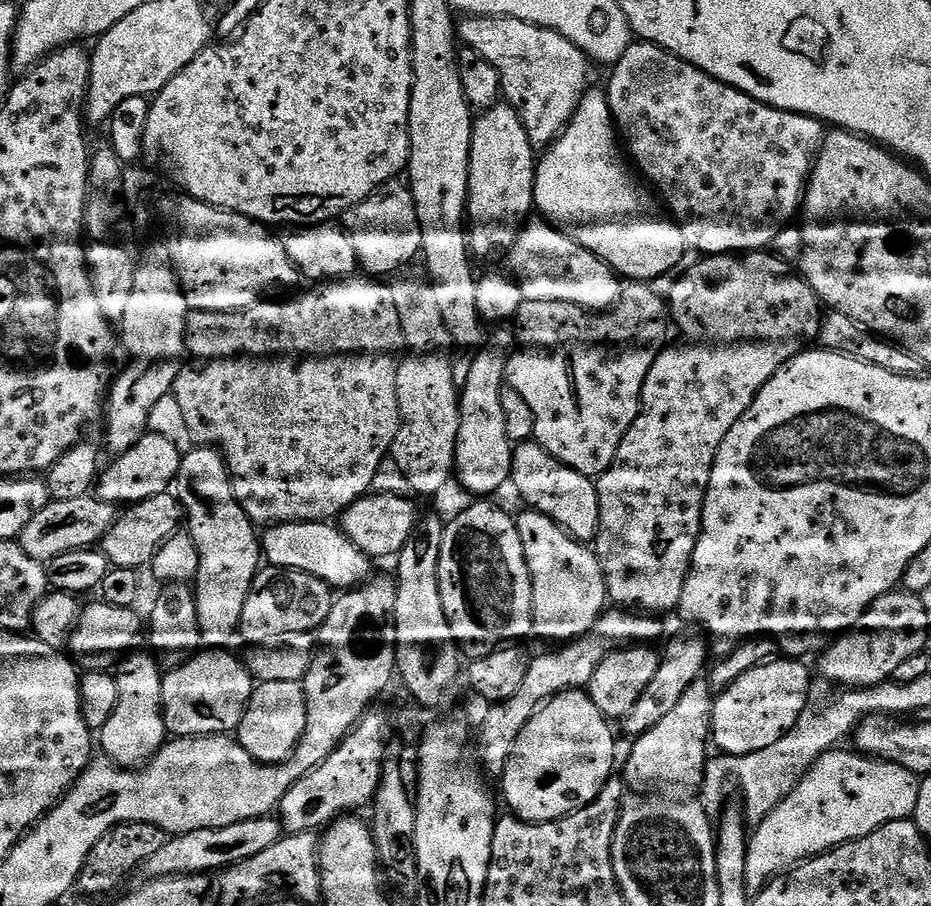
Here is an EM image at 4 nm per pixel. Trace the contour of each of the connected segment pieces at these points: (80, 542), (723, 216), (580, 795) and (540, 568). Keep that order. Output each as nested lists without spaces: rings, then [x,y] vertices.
[[[92,494],[82,498],[66,498],[65,500],[49,499],[48,504],[42,506],[42,510],[38,510],[38,514],[34,514],[34,518],[30,518],[30,522],[26,522],[26,530],[22,530],[22,534],[18,537],[18,543],[22,546],[22,550],[26,550],[26,554],[30,554],[30,558],[47,562],[62,554],[70,554],[83,548],[99,545],[106,534],[106,530],[110,530],[110,526],[116,520],[117,515],[117,505],[107,504],[105,500]]]
[[[633,42],[611,72],[612,77],[608,80],[606,91],[612,119],[616,121],[616,131],[622,137],[623,147],[635,171],[649,185],[652,183],[660,191],[661,198],[668,203],[667,211],[680,225],[685,245],[691,251],[701,253],[705,257],[747,254],[771,249],[780,231],[789,227],[795,221],[792,219],[801,211],[804,194],[808,191],[808,178],[812,175],[812,166],[816,163],[816,156],[820,152],[820,145],[823,144],[826,135],[825,125],[812,116],[803,116],[797,112],[784,112],[781,108],[772,108],[768,104],[758,102],[754,97],[747,96],[745,92],[739,92],[737,88],[731,88],[728,84],[723,84],[721,80],[715,80],[710,74],[698,70],[690,62],[670,54],[657,44]]]
[[[587,691],[558,694],[522,726],[514,750],[502,773],[504,800],[511,815],[531,824],[569,816],[582,806],[593,804],[614,774],[616,736],[607,716],[594,706]]]
[[[524,510],[521,516],[515,517],[518,538],[522,538],[522,550],[526,554],[526,562],[532,579],[532,631],[544,640],[567,642],[587,636],[606,611],[609,603],[608,587],[602,574],[600,559],[587,543],[573,538],[554,518],[546,518],[546,514]]]

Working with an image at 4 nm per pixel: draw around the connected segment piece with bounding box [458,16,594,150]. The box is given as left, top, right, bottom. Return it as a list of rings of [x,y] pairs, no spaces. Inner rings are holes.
[[[468,16],[459,21],[458,36],[467,47],[486,58],[494,70],[498,70],[503,99],[516,111],[518,118],[522,118],[522,126],[526,126],[533,149],[543,150],[553,144],[568,127],[570,118],[574,118],[574,110],[578,110],[584,93],[590,87],[588,79],[592,76],[594,64],[588,55],[553,28],[543,28],[509,16]]]

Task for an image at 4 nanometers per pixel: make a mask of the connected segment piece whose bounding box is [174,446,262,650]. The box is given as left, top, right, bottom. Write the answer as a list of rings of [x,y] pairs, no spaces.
[[[196,446],[181,455],[174,495],[184,507],[186,530],[194,538],[194,546],[198,546],[198,574],[194,581],[194,591],[198,606],[200,638],[209,649],[220,650],[227,645],[224,643],[231,636],[237,635],[242,606],[246,606],[250,586],[262,567],[262,549],[258,528],[234,498],[232,479],[228,476],[226,462],[219,451],[211,446]]]

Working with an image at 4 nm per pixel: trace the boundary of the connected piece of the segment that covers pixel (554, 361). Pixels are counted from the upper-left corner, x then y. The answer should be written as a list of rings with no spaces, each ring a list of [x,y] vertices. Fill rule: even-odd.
[[[628,282],[623,285],[620,299],[617,300],[616,305],[608,309],[607,312],[589,312],[587,308],[579,308],[570,302],[530,302],[526,300],[521,308],[516,311],[514,328],[518,333],[519,347],[521,344],[524,349],[521,352],[520,349],[513,351],[512,355],[508,357],[506,384],[507,387],[518,390],[518,394],[522,394],[523,400],[529,404],[530,410],[534,413],[536,419],[534,422],[535,443],[539,444],[541,448],[545,448],[558,462],[578,470],[583,476],[600,477],[614,462],[614,458],[618,454],[618,446],[622,446],[622,438],[626,438],[626,430],[630,430],[634,418],[638,418],[646,374],[650,374],[650,366],[654,366],[654,362],[660,357],[661,352],[669,343],[670,309],[665,297],[661,293],[654,291],[651,283]]]

